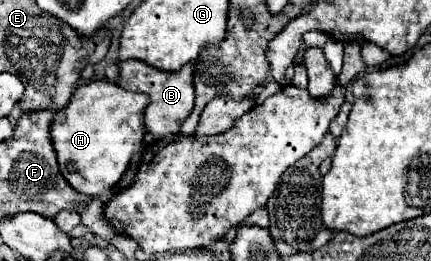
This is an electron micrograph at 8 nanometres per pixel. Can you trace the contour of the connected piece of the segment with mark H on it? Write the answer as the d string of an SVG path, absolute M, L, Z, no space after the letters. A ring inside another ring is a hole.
M91 81L73 91L71 103L55 113L51 137L55 143L63 177L79 193L101 195L117 185L131 163L133 153L145 145L143 111L149 105L149 95L131 93L113 81Z

